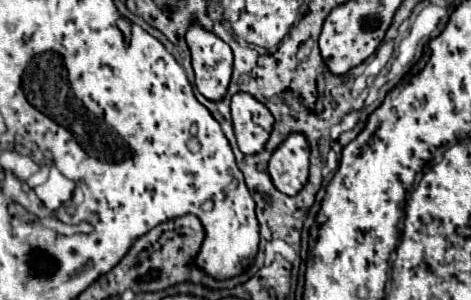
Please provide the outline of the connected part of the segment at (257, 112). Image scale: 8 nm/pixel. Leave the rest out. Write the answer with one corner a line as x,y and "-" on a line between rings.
244,92
232,96
230,108
238,148
244,154
260,152
272,132
272,114
268,108

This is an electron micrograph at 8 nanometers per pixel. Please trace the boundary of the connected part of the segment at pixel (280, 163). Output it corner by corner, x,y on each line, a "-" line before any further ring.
290,132
268,162
272,184
288,196
298,194
308,180
308,158
310,146
306,136
302,132

